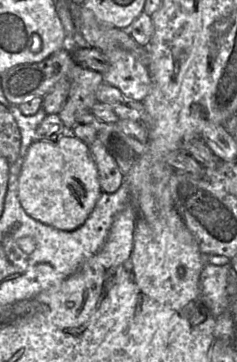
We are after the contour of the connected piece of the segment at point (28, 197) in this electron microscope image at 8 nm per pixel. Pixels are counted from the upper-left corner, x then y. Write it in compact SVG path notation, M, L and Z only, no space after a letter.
M66 132L56 139L35 140L29 146L18 177L18 199L32 218L64 231L80 227L102 193L99 174L88 146Z

